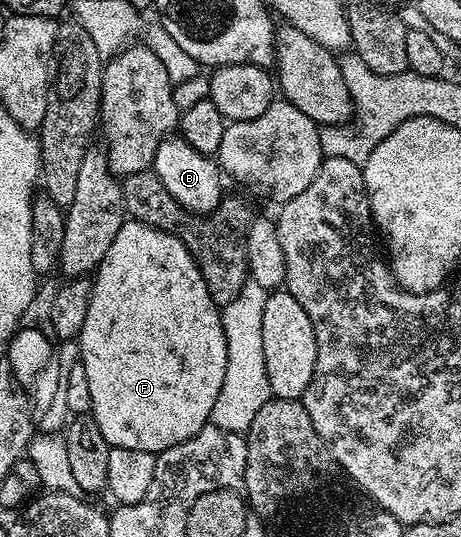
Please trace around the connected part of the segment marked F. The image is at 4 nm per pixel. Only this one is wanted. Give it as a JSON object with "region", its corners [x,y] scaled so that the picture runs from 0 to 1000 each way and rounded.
{"region":[[[291,410],[269,412],[265,425],[245,439],[245,454],[236,454],[236,469],[219,484],[215,501],[202,512],[197,557],[193,559],[193,588],[184,588],[184,611],[176,611],[167,631],[171,665],[184,682],[184,696],[193,700],[193,737],[197,739],[195,769],[210,782],[210,797],[219,797],[219,812],[243,831],[312,838],[338,849],[371,831],[410,819],[440,793],[451,791],[462,752],[471,752],[471,730],[479,730],[479,715],[488,708],[488,678],[492,650],[488,648],[488,618],[484,616],[484,587],[477,572],[453,551],[453,536],[419,484],[419,477],[375,438],[330,421],[317,421]]]}

